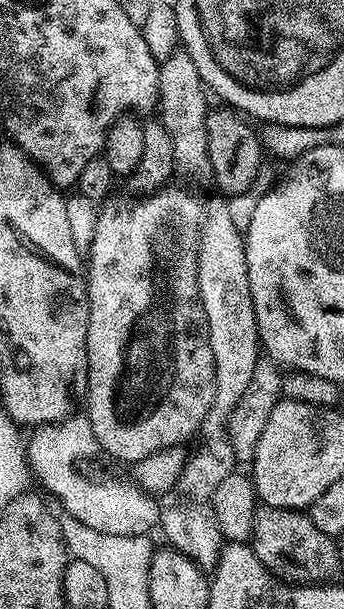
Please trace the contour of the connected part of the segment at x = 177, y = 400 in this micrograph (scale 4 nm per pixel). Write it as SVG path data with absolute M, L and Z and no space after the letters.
M165 185L152 195L143 196L129 211L120 203L105 202L99 208L94 229L94 241L86 252L86 278L88 280L88 389L86 392L86 414L94 429L99 450L116 459L135 461L150 453L158 453L167 447L179 447L197 434L200 422L206 417L214 401L214 353L208 340L208 322L200 304L198 289L198 248L200 248L200 225L204 221L205 204L184 187Z

